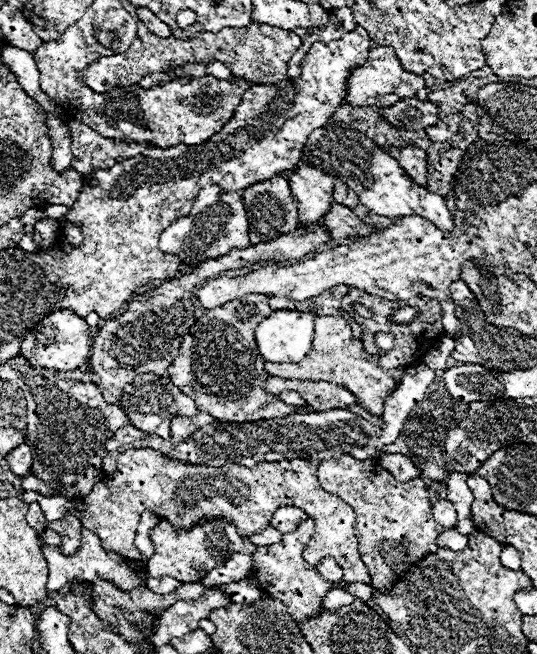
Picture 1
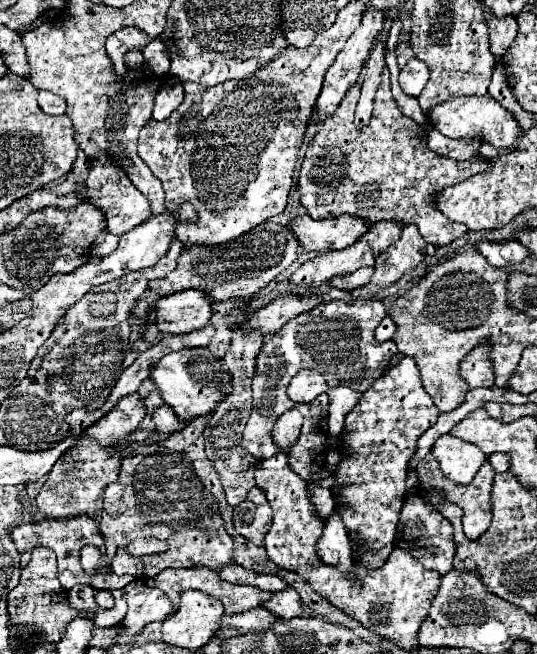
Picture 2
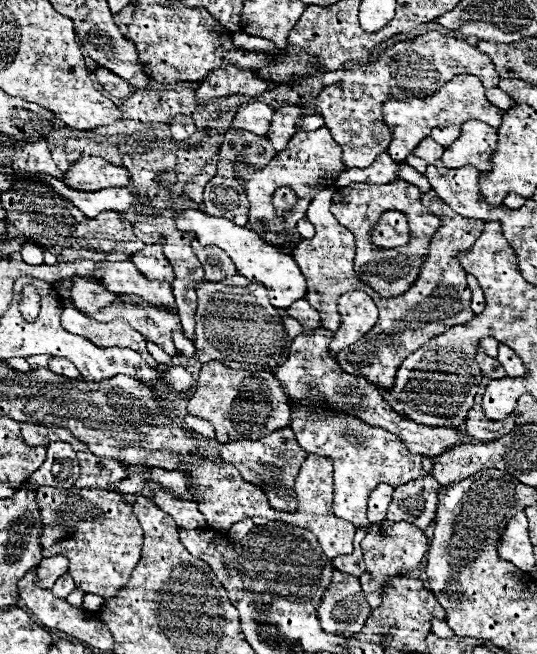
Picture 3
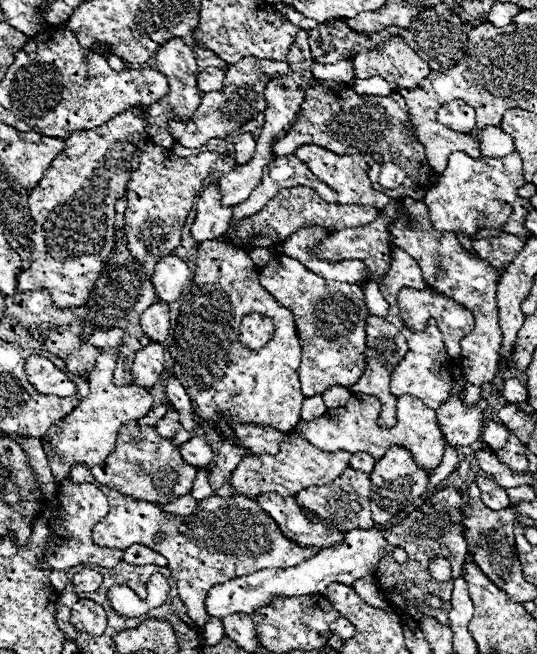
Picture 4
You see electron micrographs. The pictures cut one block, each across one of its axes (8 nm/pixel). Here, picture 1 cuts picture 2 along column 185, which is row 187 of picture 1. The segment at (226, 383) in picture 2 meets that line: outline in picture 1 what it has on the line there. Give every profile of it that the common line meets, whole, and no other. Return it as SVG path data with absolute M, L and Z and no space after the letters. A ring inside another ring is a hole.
M330 120L326 122L326 126L316 128L308 136L300 162L320 168L328 176L346 180L346 184L350 184L350 188L358 192L358 198L362 200L362 204L380 216L402 218L402 216L418 214L418 216L426 216L426 220L430 220L434 226L446 232L454 228L452 214L446 208L446 200L414 184L412 178L398 166L398 162L390 154L386 154L376 142L368 140L364 134L354 130L350 124Z

